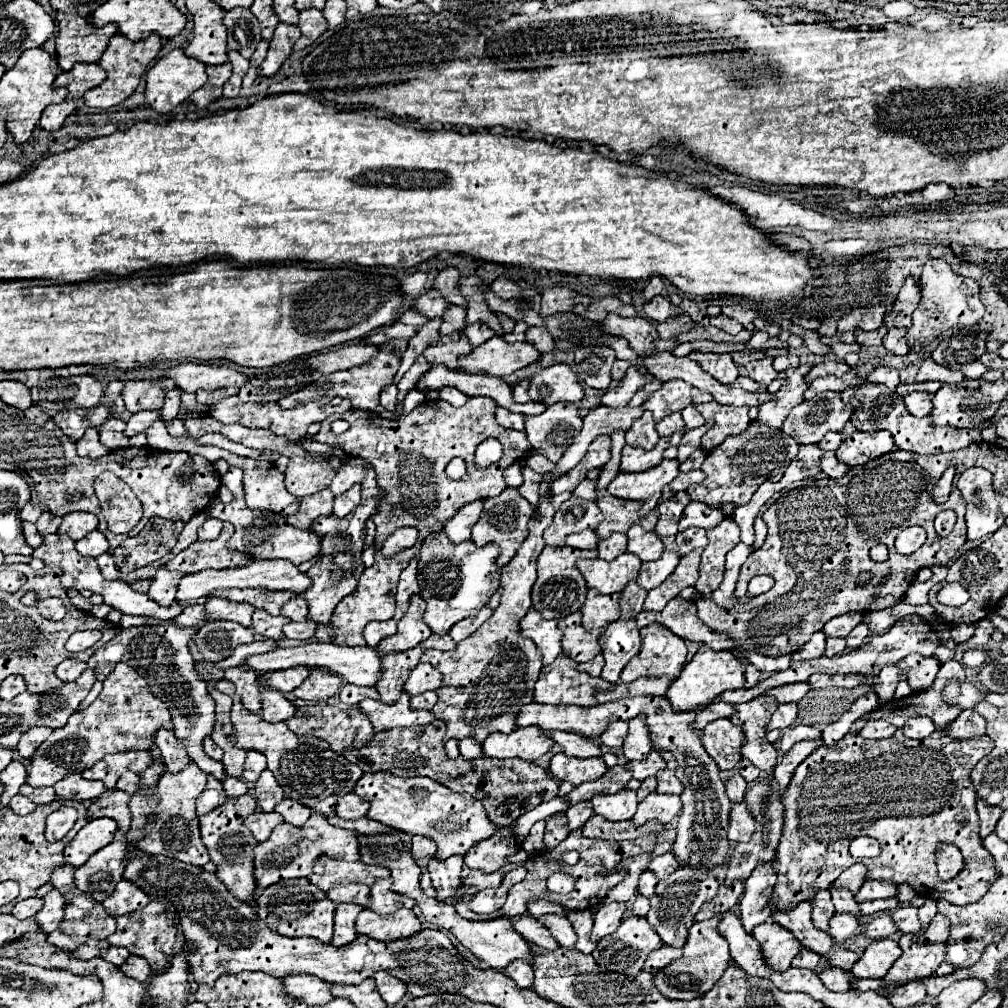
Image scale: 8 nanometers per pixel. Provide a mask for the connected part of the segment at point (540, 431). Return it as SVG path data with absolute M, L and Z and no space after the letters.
M555 404L543 414L525 418L525 434L529 444L551 462L561 458L561 452L565 452L579 430L581 416L575 404Z

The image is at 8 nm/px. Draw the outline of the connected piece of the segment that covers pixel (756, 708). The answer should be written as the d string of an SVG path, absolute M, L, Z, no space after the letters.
M759 696L759 698L753 698L749 702L743 702L743 704L735 704L735 714L729 718L733 720L735 726L743 728L743 734L745 734L745 744L741 748L741 754L745 758L749 758L759 770L769 770L775 766L777 762L777 750L773 748L773 744L769 744L765 740L765 726L767 722L771 720L773 712L777 710L777 700L769 700L769 696Z

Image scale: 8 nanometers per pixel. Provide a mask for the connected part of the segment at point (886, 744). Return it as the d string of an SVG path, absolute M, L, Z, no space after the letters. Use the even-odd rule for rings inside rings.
M949 660L949 666L945 666L945 670L939 670L935 682L927 690L919 690L913 692L911 696L899 700L893 698L885 702L877 710L859 718L835 746L819 746L799 764L789 788L781 796L781 800L785 800L785 832L781 836L781 844L777 848L777 858L773 866L777 870L779 884L783 882L783 886L775 886L769 898L769 906L773 912L787 912L799 906L801 902L813 902L813 894L817 890L829 888L829 886L811 886L813 882L809 882L809 874L833 872L831 880L835 880L843 870L847 870L855 862L867 866L871 880L889 880L895 884L907 882L921 896L935 900L943 898L959 906L977 902L989 890L991 886L991 878L987 882L989 870L979 870L979 832L977 832L979 818L975 810L977 794L971 784L971 770L983 756L987 756L993 750L993 742L989 740L989 736L955 740L943 732L953 722L953 718L961 714L959 706L951 706L943 700L943 688L949 680L959 682L965 680L965 670L957 660ZM909 716L929 716L935 724L935 732L925 740L905 738L901 734L901 726ZM871 718L899 722L897 732L887 740L859 738L859 730ZM855 836L877 838L881 844L881 854L877 858L853 858L849 854L849 844ZM937 842L957 844L965 858L963 870L949 882L941 882L937 876L937 866L933 862Z

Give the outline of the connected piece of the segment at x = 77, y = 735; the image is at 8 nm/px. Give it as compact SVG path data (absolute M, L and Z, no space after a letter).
M117 664L103 680L103 690L97 700L89 708L72 714L64 727L53 730L51 736L33 752L25 782L29 786L53 786L67 774L83 772L107 754L149 750L155 730L169 722L169 706L149 692L149 686L133 668Z

